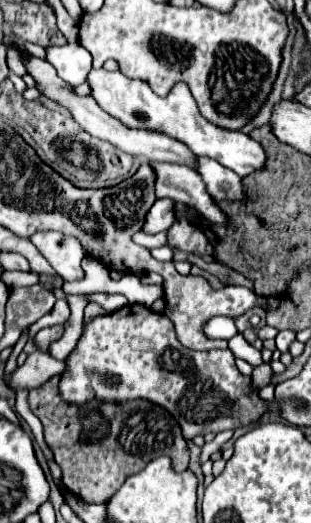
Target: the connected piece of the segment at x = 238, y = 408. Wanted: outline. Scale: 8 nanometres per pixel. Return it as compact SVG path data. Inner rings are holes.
M127 304L113 314L89 322L65 364L67 372L61 376L61 396L67 402L83 404L91 398L127 402L147 398L163 406L179 422L185 440L197 434L243 428L265 412L265 402L257 392L249 390L249 378L237 370L231 350L187 350L175 338L169 316L141 304Z

